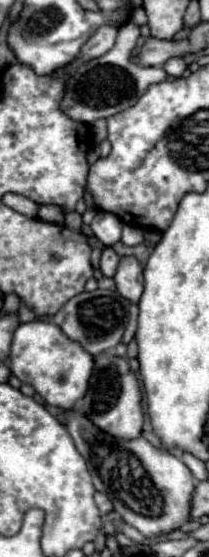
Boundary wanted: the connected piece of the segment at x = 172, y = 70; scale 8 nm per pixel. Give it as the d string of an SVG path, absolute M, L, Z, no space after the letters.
M174 56L174 58L170 58L162 68L164 68L170 76L180 78L180 76L182 76L182 72L186 70L186 62L184 62L180 56Z

